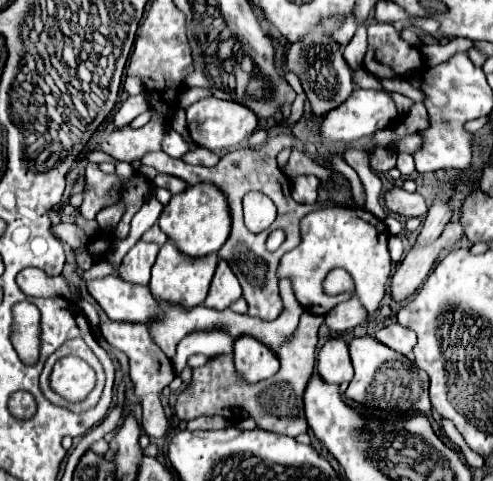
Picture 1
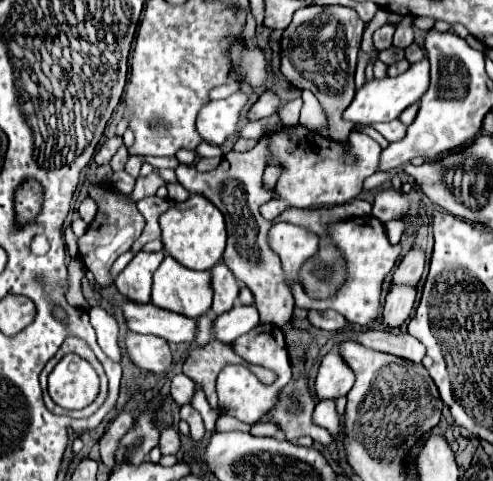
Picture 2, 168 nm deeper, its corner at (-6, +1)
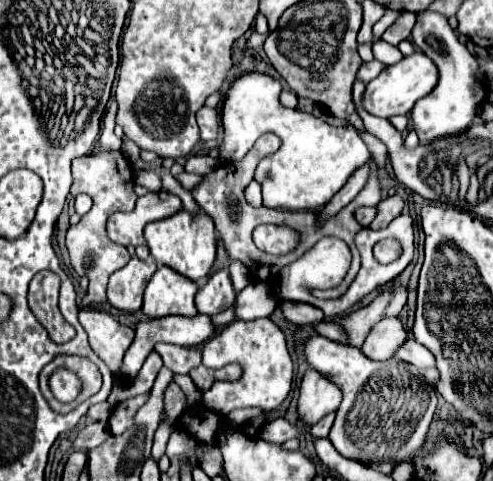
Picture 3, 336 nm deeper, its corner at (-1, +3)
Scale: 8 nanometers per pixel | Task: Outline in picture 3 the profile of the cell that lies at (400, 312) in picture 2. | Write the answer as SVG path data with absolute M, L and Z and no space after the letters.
M384 317L374 325L362 345L362 353L372 361L388 361L406 341L406 331L398 317Z

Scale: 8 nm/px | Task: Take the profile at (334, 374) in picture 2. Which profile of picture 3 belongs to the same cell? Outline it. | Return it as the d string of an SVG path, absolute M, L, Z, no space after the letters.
M306 371L300 383L300 395L298 395L298 419L312 427L316 425L324 415L338 409L342 401L342 393L330 379L324 375L318 375L318 371Z

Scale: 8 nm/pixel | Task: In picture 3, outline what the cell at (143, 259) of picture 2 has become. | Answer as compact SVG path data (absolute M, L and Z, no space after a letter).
M132 257L122 269L112 273L108 283L108 301L112 307L122 311L138 311L142 307L142 295L156 271L156 263L144 263Z

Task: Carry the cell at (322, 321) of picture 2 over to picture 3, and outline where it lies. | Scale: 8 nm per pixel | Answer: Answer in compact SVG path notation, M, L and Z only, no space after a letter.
M280 301L280 309L282 309L284 319L294 325L308 325L308 323L324 319L320 309L308 303L300 303L300 301Z

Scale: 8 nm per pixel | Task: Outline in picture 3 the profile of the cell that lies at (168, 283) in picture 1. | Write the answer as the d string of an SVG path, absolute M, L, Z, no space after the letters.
M160 267L144 291L142 313L148 319L160 319L166 315L194 317L198 313L194 305L196 291L198 287L194 281L168 267Z

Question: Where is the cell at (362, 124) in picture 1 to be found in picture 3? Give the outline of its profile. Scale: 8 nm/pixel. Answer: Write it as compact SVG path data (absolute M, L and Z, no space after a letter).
M414 51L410 57L404 57L396 65L382 69L382 73L366 85L366 93L362 97L362 105L376 117L392 117L392 115L406 115L412 111L414 103L426 97L438 83L438 69L428 55L422 51Z

